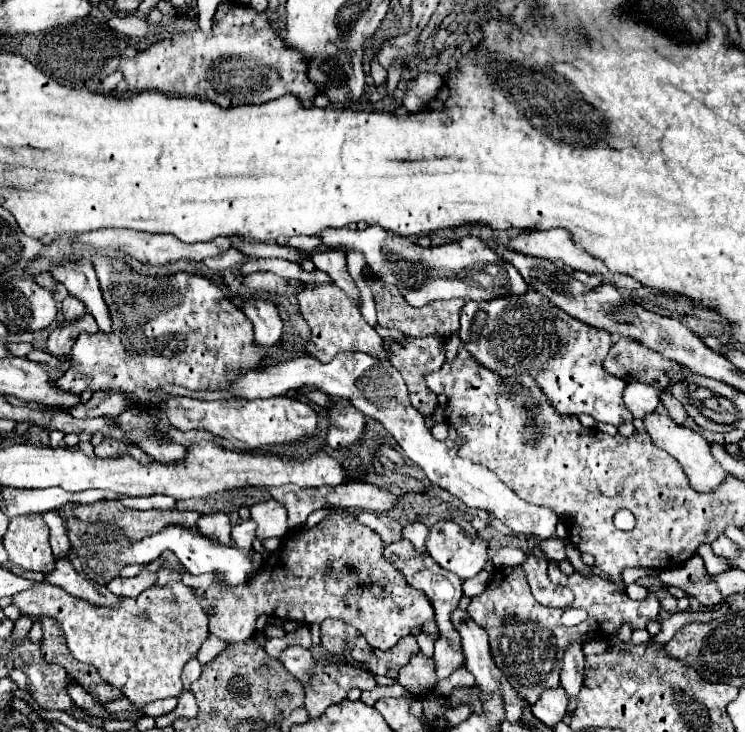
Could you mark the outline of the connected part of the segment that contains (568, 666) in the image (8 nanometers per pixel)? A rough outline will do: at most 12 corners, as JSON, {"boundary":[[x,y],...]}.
{"boundary":[[571,644],[563,656],[561,686],[571,700],[583,684],[583,650]]}

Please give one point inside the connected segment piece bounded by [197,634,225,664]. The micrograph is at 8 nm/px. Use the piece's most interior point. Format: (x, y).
(210, 649)

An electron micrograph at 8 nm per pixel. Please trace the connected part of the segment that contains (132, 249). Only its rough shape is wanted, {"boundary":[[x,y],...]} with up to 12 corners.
{"boundary":[[111,228],[75,236],[81,244],[125,250],[149,266],[203,260],[229,238],[185,244],[171,234]]}

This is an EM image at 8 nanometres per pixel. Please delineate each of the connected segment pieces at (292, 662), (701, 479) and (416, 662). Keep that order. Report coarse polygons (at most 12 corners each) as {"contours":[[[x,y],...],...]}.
{"contours":[[[287,646],[279,660],[307,682],[315,660],[307,648]],[[651,412],[645,430],[683,466],[691,488],[709,492],[727,472],[709,442],[667,414]],[[423,652],[399,670],[397,682],[411,694],[437,684],[435,660]]]}

